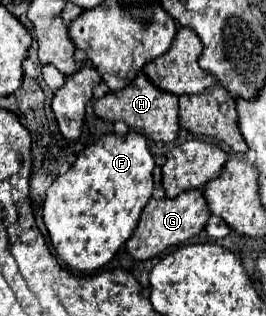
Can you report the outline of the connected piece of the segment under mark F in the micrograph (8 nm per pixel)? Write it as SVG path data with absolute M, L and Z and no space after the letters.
M105 134L89 144L69 172L49 186L43 220L55 252L67 268L95 272L113 260L117 250L135 232L139 216L151 198L153 168L155 160L143 134Z

